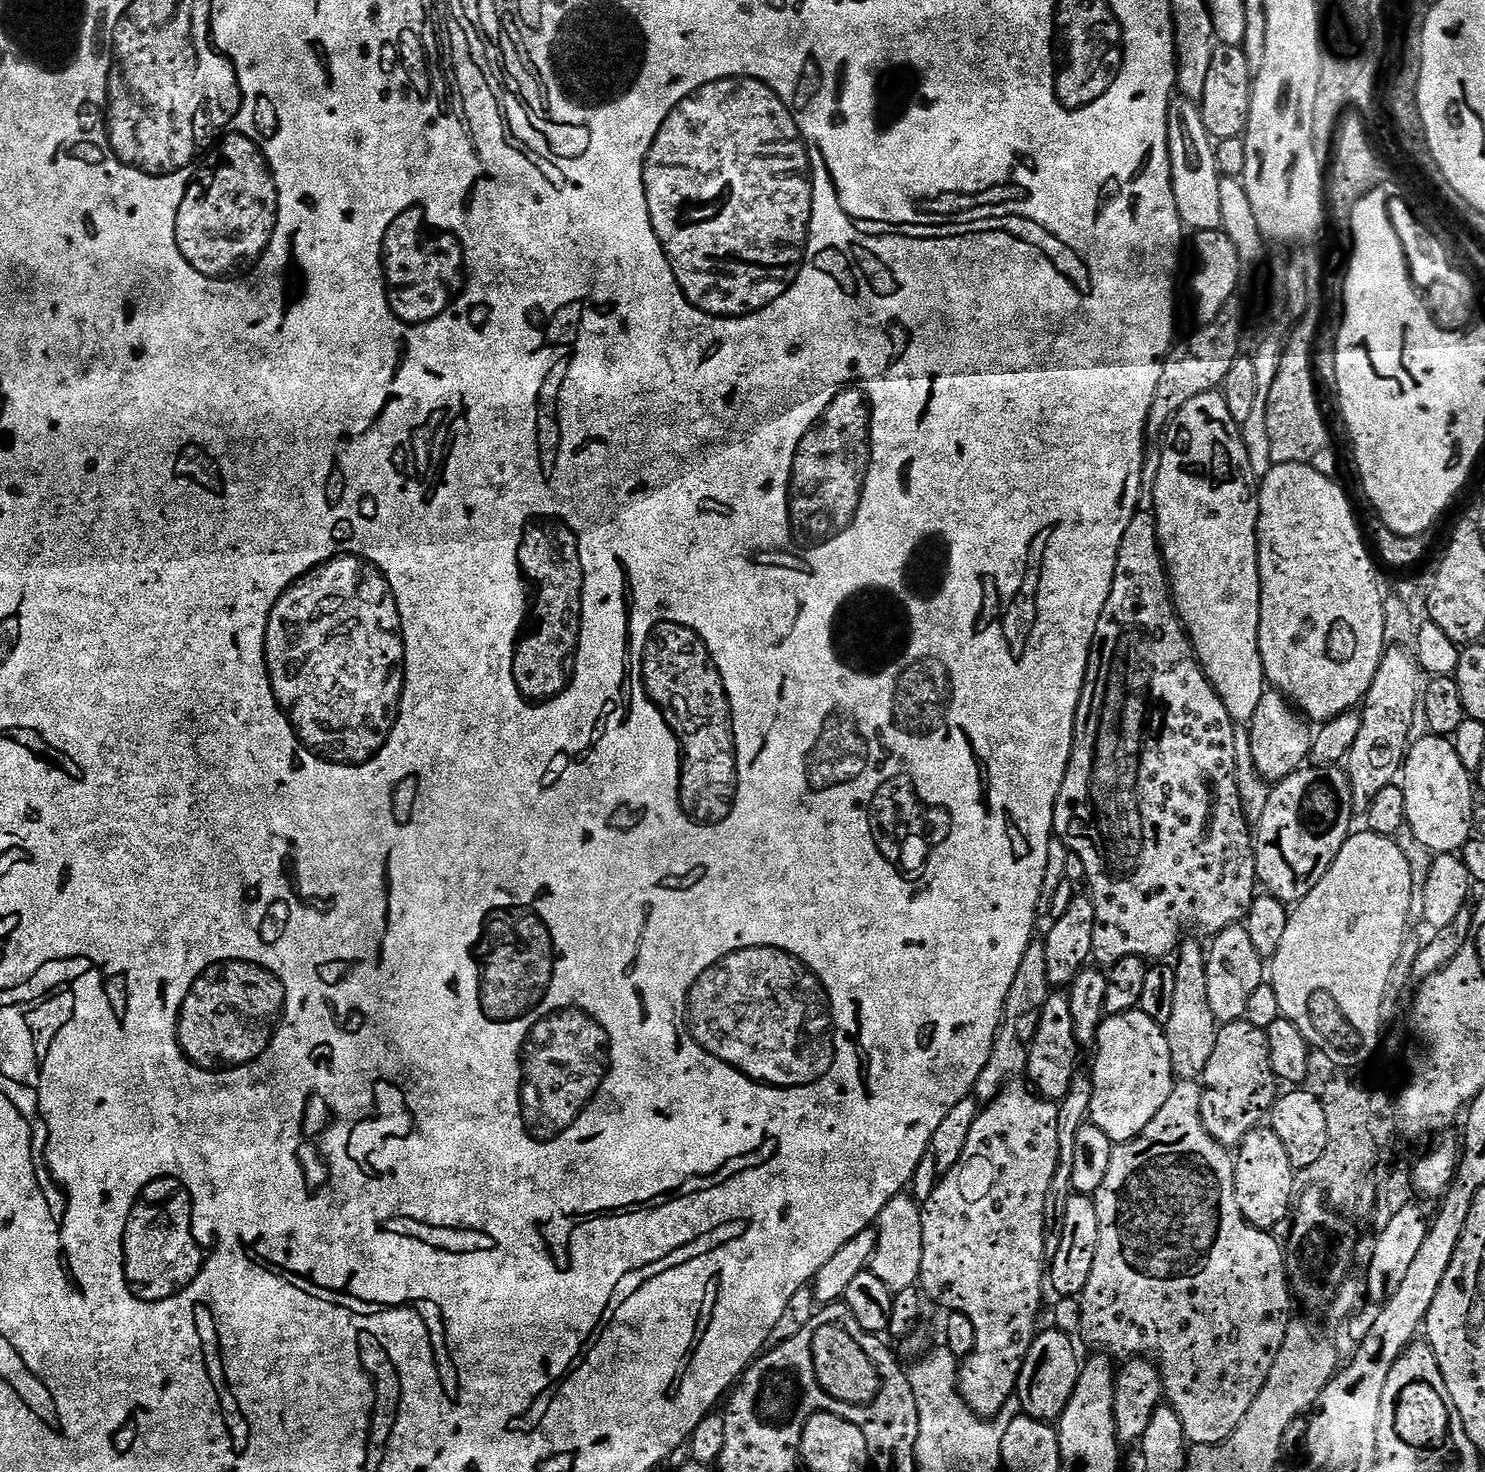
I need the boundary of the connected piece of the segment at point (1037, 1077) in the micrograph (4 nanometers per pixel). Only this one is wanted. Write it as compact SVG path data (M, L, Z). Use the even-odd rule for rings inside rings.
M1053 991L1040 1015L1034 1042L1028 1047L1026 1073L1031 1087L1045 1100L1061 1102L1066 1098L1071 1080L1078 1075L1076 1052L1078 1053L1078 1045L1074 1034L1074 1017L1070 1015L1070 1002L1063 991Z

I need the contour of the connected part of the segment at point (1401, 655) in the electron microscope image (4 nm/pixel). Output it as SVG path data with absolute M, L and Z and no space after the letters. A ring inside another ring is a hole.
M1404 646L1385 647L1384 657L1380 659L1380 665L1374 674L1374 682L1370 682L1370 690L1364 695L1362 701L1362 711L1360 712L1362 730L1358 730L1358 739L1354 741L1354 750L1350 750L1346 761L1346 773L1353 796L1353 813L1367 814L1374 798L1378 798L1380 791L1386 790L1386 786L1393 784L1401 775L1404 758L1408 754L1410 741L1413 739L1412 728L1417 727L1416 713L1421 704L1422 673L1420 663L1416 660L1415 651Z

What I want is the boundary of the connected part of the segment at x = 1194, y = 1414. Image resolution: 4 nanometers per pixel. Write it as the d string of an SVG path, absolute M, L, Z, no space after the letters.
M1181 1080L1173 1083L1170 1098L1166 1098L1162 1110L1158 1110L1158 1114L1150 1118L1150 1126L1146 1126L1142 1134L1138 1134L1127 1144L1118 1144L1113 1147L1106 1178L1102 1178L1102 1186L1098 1186L1094 1194L1098 1210L1098 1254L1094 1254L1094 1270L1090 1270L1090 1282L1086 1282L1086 1290L1078 1297L1082 1310L1079 1339L1084 1339L1092 1350L1099 1350L1120 1362L1133 1358L1151 1357L1158 1365L1160 1376L1164 1379L1164 1395L1167 1403L1182 1420L1185 1438L1192 1446L1222 1444L1232 1438L1242 1418L1246 1418L1250 1406L1254 1406L1254 1398L1258 1398L1278 1358L1278 1350L1282 1350L1286 1330L1294 1316L1292 1313L1294 1297L1288 1283L1288 1262L1285 1249L1281 1241L1279 1244L1272 1237L1275 1235L1271 1231L1252 1227L1247 1218L1238 1210L1238 1198L1234 1186L1236 1161L1233 1153L1216 1141L1206 1130L1200 1113L1201 1106L1202 1088L1197 1081Z

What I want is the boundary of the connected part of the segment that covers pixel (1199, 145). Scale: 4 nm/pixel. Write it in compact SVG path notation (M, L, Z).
M1179 94L1173 95L1168 104L1168 157L1170 158L1174 202L1178 202L1178 214L1185 229L1193 233L1217 231L1222 222L1222 201L1218 195L1221 174L1216 168L1214 141L1212 135L1206 130L1206 122L1202 122L1199 103Z

